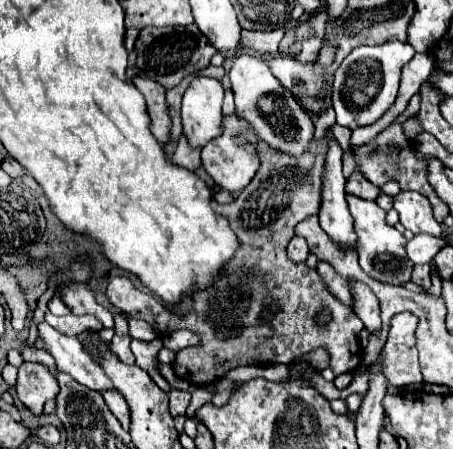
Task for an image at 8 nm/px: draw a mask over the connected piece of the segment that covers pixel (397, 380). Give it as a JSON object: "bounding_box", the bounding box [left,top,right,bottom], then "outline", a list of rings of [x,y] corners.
{"bounding_box":[383,313,423,387],"outline":[[[397,313],[389,323],[389,337],[383,349],[383,373],[393,387],[423,383],[415,347],[415,329],[419,319],[413,313]]]}

